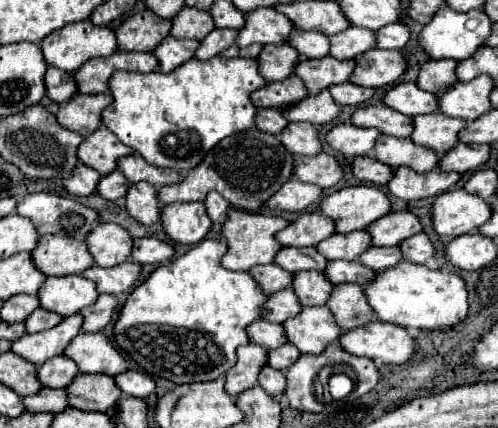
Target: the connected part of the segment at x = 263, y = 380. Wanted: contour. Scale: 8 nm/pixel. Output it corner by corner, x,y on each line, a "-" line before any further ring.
266,365
266,367
260,371
258,381
260,381
260,387
266,389
272,397
280,397
280,395
284,393
286,377
284,377
284,373
278,371
278,369
272,369
272,367

